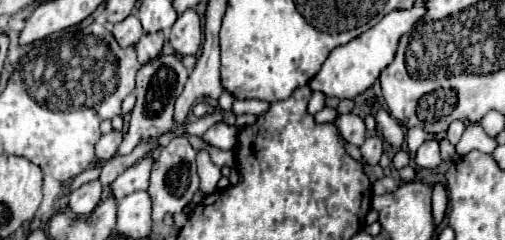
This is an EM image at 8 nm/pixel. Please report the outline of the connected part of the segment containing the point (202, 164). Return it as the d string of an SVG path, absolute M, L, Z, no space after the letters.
M200 151L200 153L198 153L196 163L198 163L198 175L200 175L202 193L204 193L204 195L214 193L220 177L222 177L222 175L220 175L220 169L210 161L210 155L208 155L206 151Z

